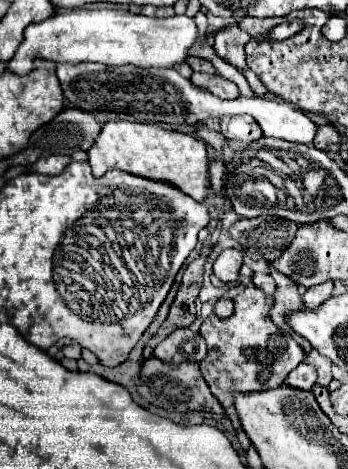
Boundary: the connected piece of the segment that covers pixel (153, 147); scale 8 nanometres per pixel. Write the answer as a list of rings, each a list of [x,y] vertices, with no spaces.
[[[110,120],[102,124],[102,130],[94,140],[94,146],[88,150],[88,162],[96,178],[100,178],[106,170],[116,168],[136,176],[170,182],[178,186],[182,192],[190,194],[192,198],[206,200],[206,184],[208,184],[206,144],[190,134],[166,130],[146,122]]]

